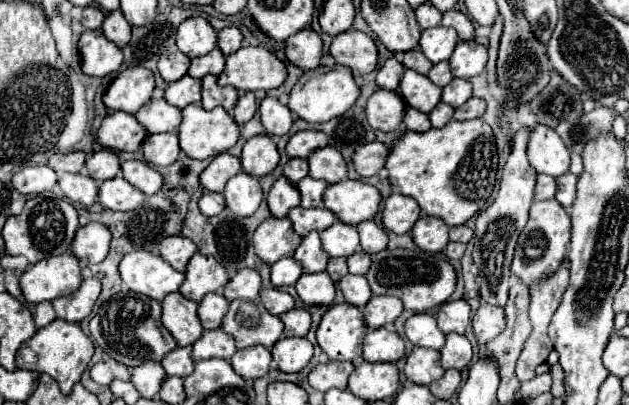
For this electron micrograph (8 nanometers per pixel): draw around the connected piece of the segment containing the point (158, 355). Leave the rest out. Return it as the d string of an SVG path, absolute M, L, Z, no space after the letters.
M121 292L107 300L107 304L101 304L91 318L91 336L103 350L109 352L113 360L125 364L127 368L139 366L147 360L163 360L177 348L175 338L161 324L161 304L135 292Z

